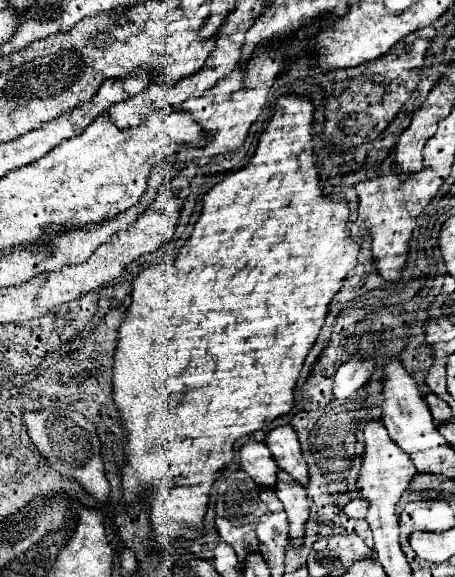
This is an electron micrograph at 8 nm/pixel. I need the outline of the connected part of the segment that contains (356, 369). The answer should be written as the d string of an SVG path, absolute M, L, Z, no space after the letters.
M370 359L366 361L346 361L338 367L334 375L334 387L332 387L332 399L342 401L352 397L364 383L368 383L370 375L374 371L374 363Z

